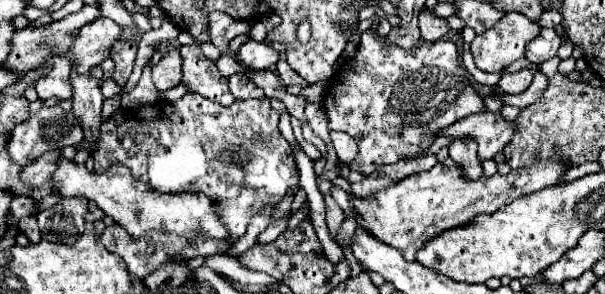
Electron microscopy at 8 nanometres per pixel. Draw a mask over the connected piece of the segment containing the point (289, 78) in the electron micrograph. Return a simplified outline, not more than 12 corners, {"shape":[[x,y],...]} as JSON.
{"shape":[[280,60],[276,64],[278,76],[284,86],[298,84],[304,86],[302,76]]}

